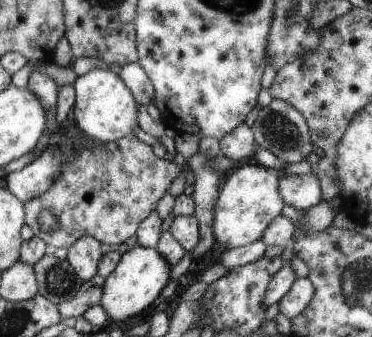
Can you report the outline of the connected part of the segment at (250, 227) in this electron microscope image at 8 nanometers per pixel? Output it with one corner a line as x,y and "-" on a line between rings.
251,160
240,163
226,177
214,206
213,232
220,245
232,249
261,239
268,225
282,213
285,206
278,191
279,179
273,170

